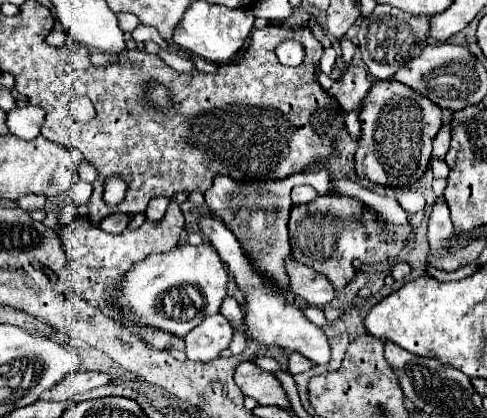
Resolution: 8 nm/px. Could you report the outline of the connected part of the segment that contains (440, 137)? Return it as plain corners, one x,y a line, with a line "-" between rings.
444,121
444,127
438,131
438,135
434,137
434,153
432,157
440,157
444,159
446,151
448,151
448,145
450,145
450,131
452,131
452,125
450,121

